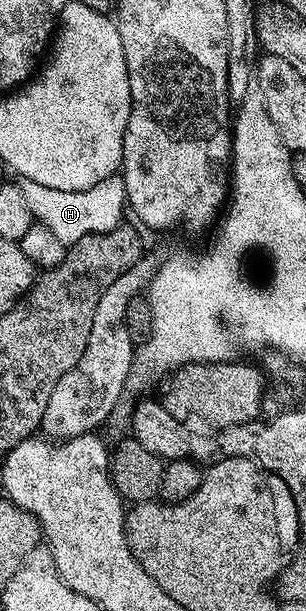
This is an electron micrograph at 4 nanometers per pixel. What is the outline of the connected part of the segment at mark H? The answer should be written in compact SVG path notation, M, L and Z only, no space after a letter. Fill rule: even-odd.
M116 175L107 179L101 179L95 187L89 187L85 191L57 191L57 187L44 187L40 181L22 179L18 182L21 195L25 195L25 203L29 203L29 211L32 218L38 224L49 227L61 243L70 247L85 235L94 233L108 233L118 225L124 224L123 209L128 208L127 192L122 176Z

